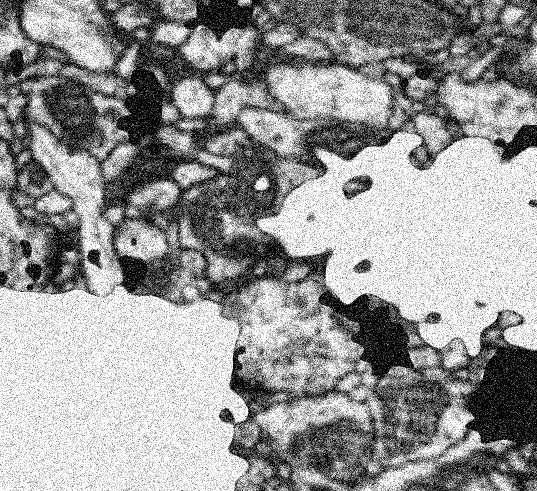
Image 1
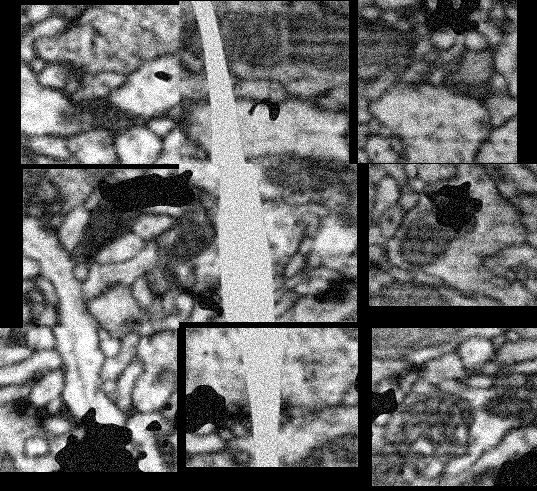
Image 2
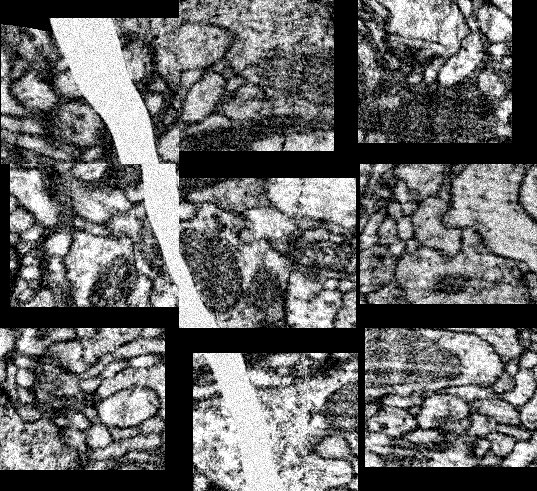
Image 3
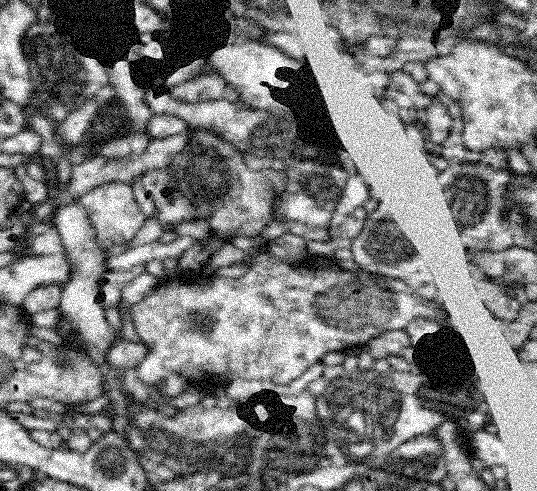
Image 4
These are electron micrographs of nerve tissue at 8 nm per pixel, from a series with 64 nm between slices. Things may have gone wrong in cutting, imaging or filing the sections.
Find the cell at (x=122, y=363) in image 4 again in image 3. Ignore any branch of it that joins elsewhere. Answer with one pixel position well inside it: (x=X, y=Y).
(x=128, y=409)

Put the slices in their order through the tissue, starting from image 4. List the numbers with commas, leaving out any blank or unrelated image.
4, 2, 1, 3

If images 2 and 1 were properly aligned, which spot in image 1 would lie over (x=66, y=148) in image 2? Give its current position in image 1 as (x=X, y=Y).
(x=124, y=90)

